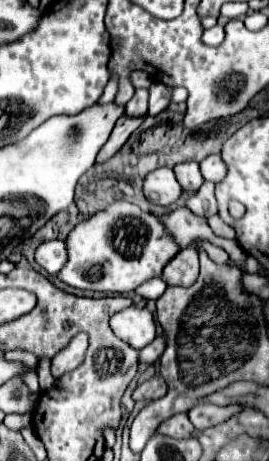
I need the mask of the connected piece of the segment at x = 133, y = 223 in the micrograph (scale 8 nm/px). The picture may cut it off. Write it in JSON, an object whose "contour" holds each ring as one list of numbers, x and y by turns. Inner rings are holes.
{"contour":[[115,201,107,209,75,225,65,239,67,263,57,277,83,291,135,291,141,283,161,277,163,267,181,251,177,241,167,233,161,217,141,207]]}

